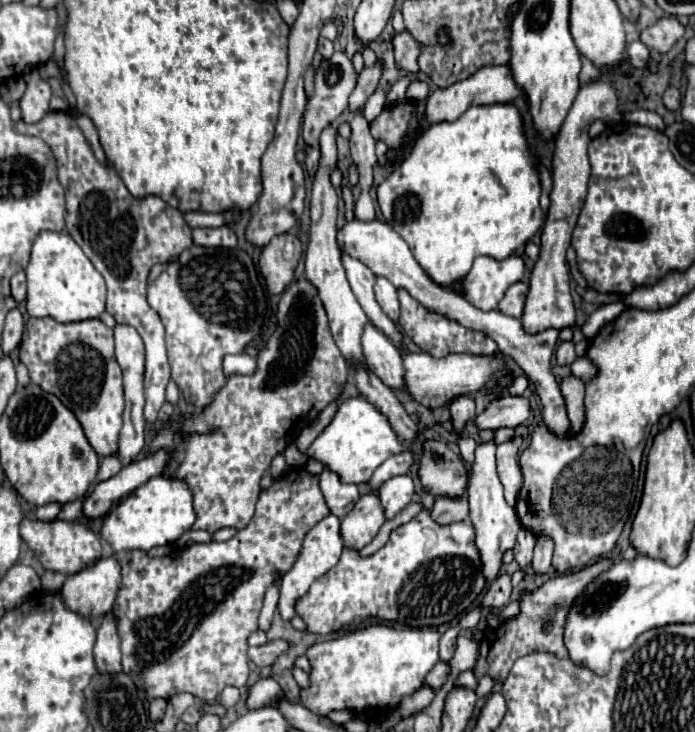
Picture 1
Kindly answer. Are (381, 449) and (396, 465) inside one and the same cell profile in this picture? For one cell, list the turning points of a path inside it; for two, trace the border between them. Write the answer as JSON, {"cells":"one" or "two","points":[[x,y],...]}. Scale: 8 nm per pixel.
{"cells":"two","points":[[369,483],[369,480],[373,477],[375,470],[379,466],[381,466],[383,462],[386,462],[391,456],[400,454],[401,452],[414,450]]}

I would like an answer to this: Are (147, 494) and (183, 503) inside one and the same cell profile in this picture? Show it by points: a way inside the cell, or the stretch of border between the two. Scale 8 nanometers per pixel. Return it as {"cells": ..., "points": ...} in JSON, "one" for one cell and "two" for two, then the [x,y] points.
{"cells":"one","points":[[158,500],[179,496]]}

